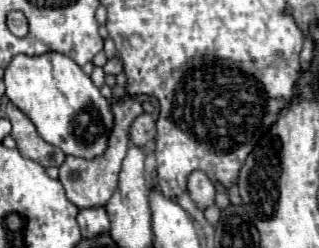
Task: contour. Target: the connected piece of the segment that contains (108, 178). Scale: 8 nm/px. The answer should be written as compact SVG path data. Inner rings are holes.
M124 97L122 101L118 101L118 103L112 105L112 113L114 113L114 131L110 135L110 143L108 143L106 155L102 155L98 159L92 159L92 161L78 159L78 157L66 157L66 161L60 167L60 183L66 189L66 197L76 207L80 207L80 209L82 207L100 207L100 205L108 203L110 195L114 193L114 189L118 185L120 165L122 165L122 159L124 159L126 149L130 145L128 129L134 123L134 119L144 113L144 109L142 109L142 105L137 101Z

